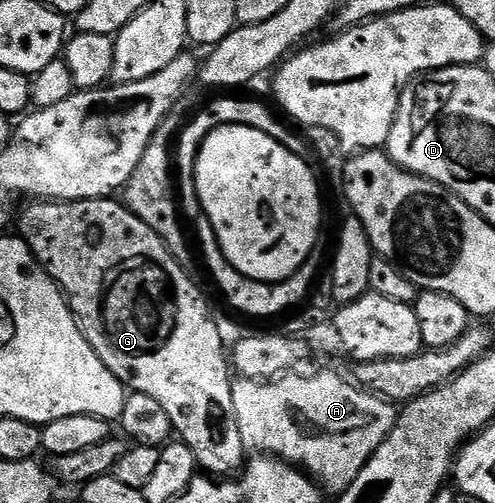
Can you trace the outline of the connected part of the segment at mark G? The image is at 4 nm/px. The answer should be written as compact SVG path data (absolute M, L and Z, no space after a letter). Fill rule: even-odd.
M115 198L101 200L37 200L28 203L28 208L19 216L18 235L27 243L31 253L39 259L39 264L54 278L63 295L67 297L67 305L71 308L71 313L75 316L79 328L83 331L83 336L89 342L89 346L93 346L97 358L101 358L101 362L105 362L105 366L109 371L131 392L149 394L149 398L154 398L164 408L165 414L169 414L169 422L174 435L182 443L187 444L189 450L193 450L200 469L204 473L215 478L230 477L244 467L245 449L241 442L241 430L237 427L237 410L233 410L233 390L231 389L233 368L229 363L228 349L227 352L223 349L223 336L219 333L214 318L211 317L211 308L207 305L202 290L191 281L193 279L192 273L186 272L179 265L173 258L171 251L165 246L165 242L161 242L161 238L157 238L157 234L153 234L153 230L149 230L149 226L145 226L145 222L141 222L141 218L137 218L137 214L133 214L128 210L126 203L116 200Z

